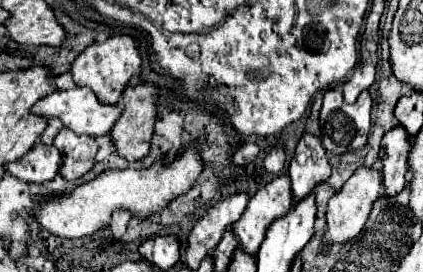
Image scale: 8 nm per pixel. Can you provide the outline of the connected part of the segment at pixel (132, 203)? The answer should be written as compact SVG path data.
M190 142L170 162L160 160L146 170L106 170L98 178L80 184L72 192L44 194L40 196L38 206L32 210L32 216L54 236L84 238L108 228L116 210L128 210L134 218L160 214L174 198L186 194L190 186L194 186L198 174L202 174L202 158L198 158L198 142Z

